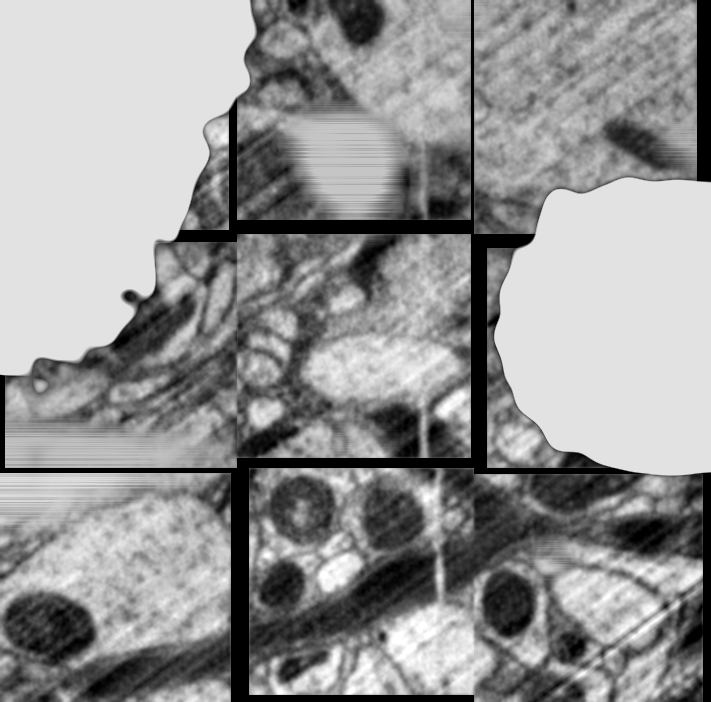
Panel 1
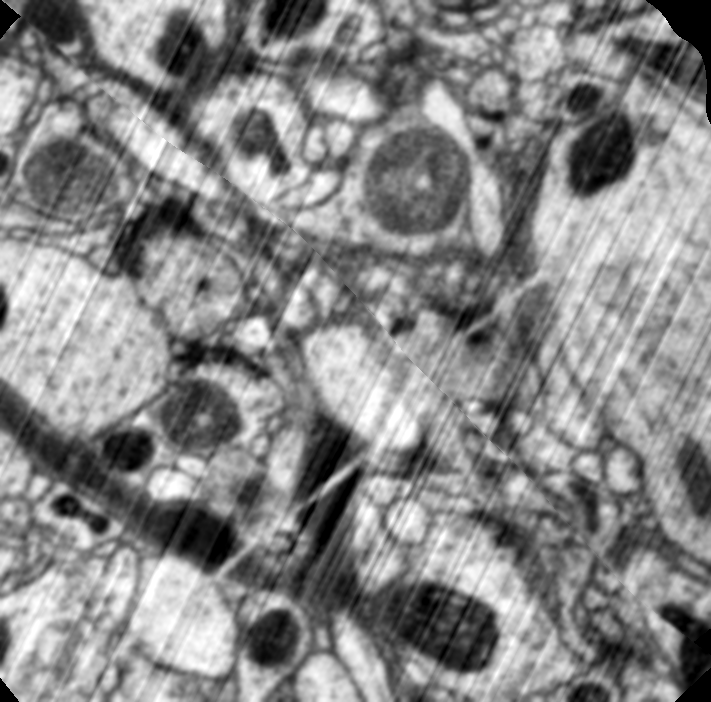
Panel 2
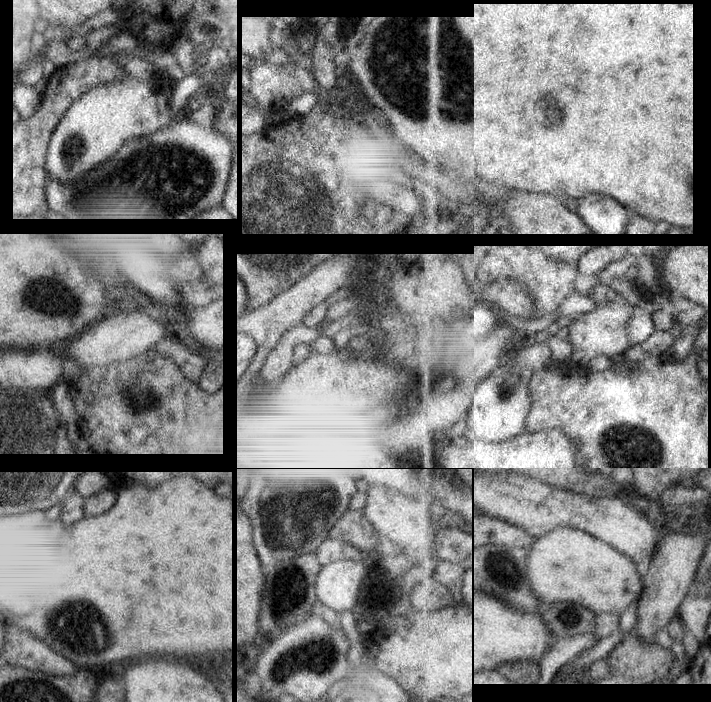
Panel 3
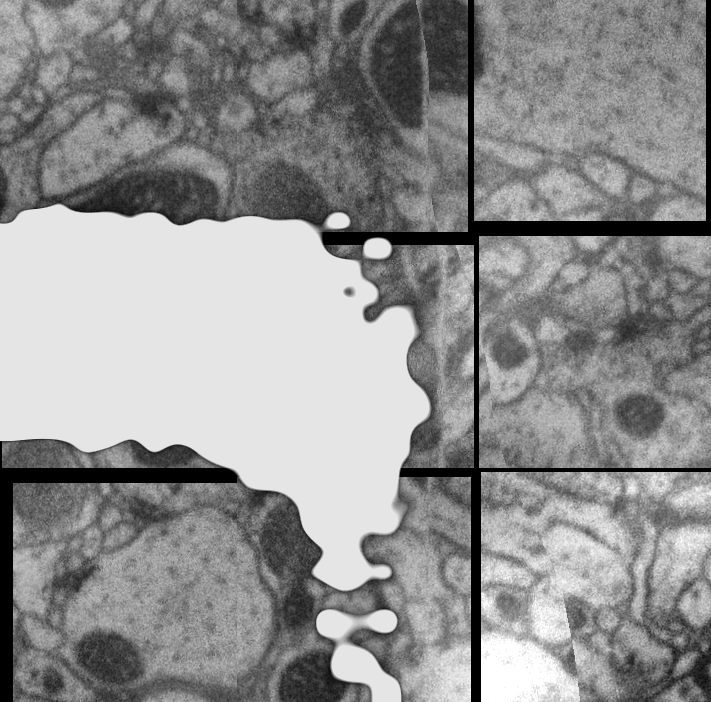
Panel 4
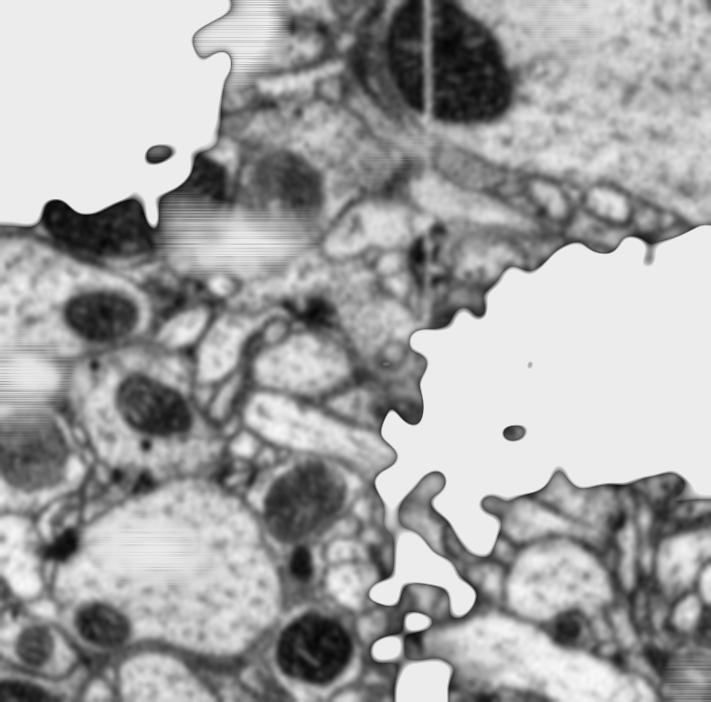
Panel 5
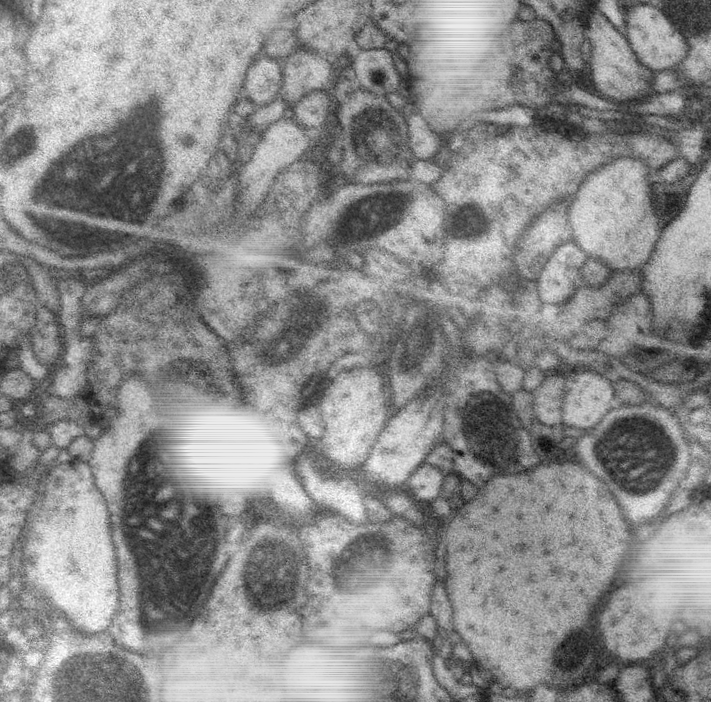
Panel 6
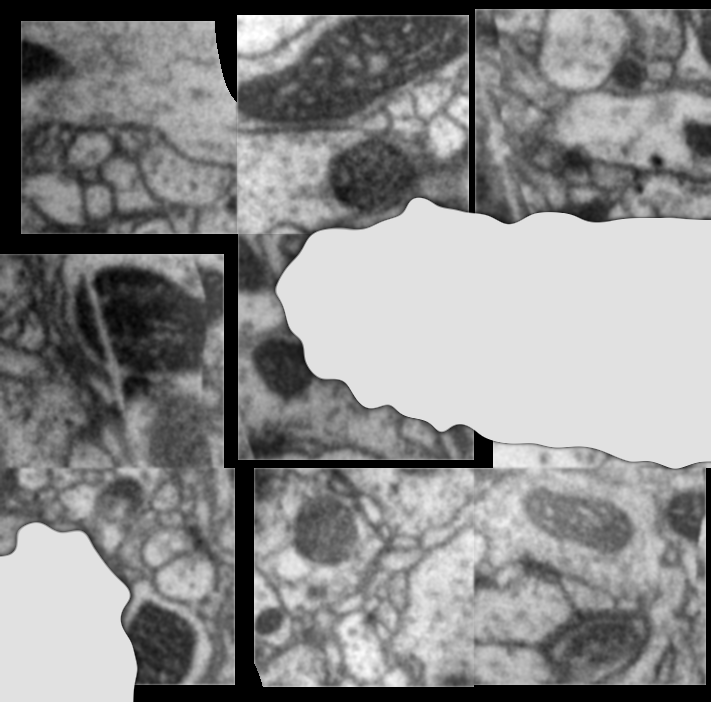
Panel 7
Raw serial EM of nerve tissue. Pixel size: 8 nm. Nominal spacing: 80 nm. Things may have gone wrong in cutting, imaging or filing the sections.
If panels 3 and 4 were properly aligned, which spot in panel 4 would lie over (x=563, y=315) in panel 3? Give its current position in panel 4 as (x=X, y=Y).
(x=568, y=285)

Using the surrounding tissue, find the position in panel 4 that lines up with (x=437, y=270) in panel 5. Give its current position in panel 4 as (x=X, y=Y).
(x=452, y=300)

